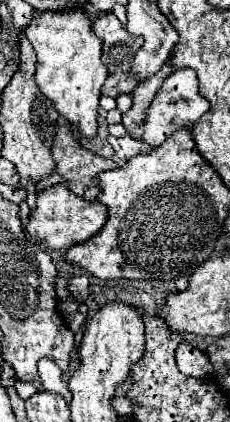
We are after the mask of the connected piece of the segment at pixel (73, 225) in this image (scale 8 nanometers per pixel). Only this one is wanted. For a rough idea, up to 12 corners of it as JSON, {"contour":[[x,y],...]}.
{"contour":[[59,183],[37,195],[27,231],[51,249],[99,233],[107,205]]}

